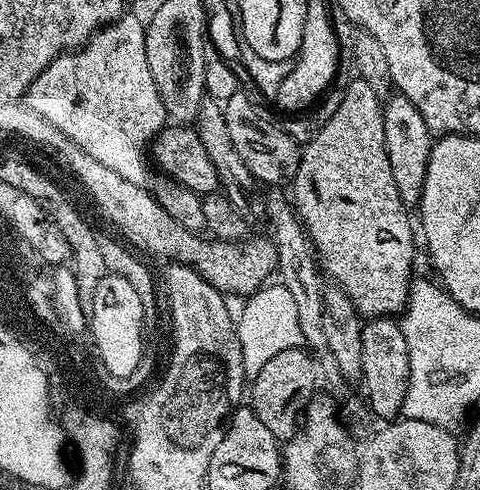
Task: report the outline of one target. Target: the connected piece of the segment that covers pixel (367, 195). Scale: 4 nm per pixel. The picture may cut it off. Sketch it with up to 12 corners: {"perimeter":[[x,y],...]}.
{"perimeter":[[345,83],[292,205],[359,315],[406,309],[408,207],[383,99]]}

